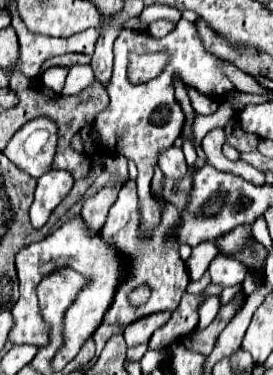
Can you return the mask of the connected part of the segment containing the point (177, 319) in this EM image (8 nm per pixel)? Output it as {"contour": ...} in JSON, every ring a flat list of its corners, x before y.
{"contour":[[209,284,201,296,191,296,185,294,181,298,181,304,177,306,177,310,171,314,169,322,163,324,159,330,155,330,155,334,149,340,149,348,167,348,171,342,175,342,177,338,191,334,197,328,197,320,199,320,199,304,203,302,205,296,219,296,221,294,221,286,219,284]]}

